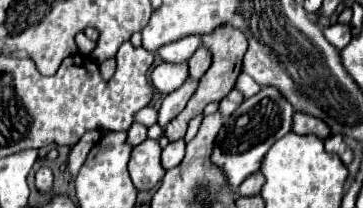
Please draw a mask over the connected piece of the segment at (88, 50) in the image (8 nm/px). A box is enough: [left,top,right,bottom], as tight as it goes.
[75,31,96,55]

